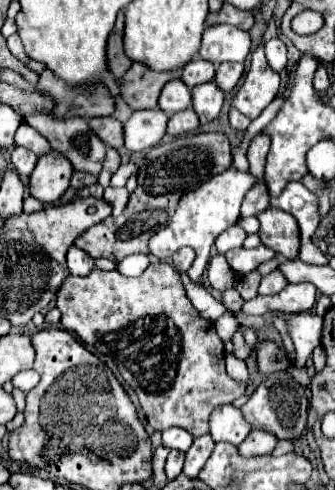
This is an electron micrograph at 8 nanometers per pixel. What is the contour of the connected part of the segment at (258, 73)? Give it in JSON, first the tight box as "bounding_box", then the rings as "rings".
{"bounding_box":[231,41,279,119],"rings":[[[261,41],[251,55],[249,73],[243,85],[239,87],[237,95],[233,97],[231,105],[243,115],[257,119],[261,111],[275,99],[277,91],[279,91],[279,73],[269,67]]]}

